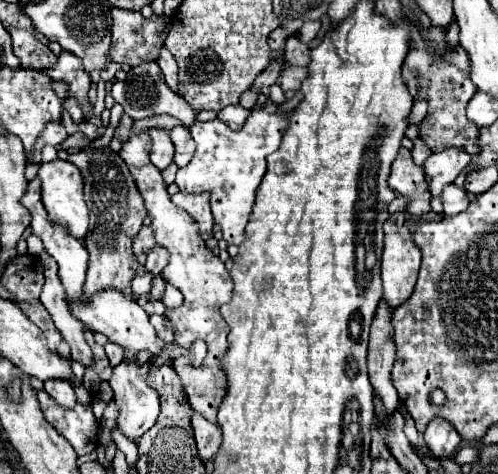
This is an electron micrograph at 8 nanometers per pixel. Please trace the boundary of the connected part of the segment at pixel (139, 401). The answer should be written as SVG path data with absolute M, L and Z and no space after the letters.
M125 351L127 353L127 359L117 365L113 369L113 375L109 379L109 385L115 393L115 403L117 403L117 409L119 409L119 415L117 415L117 429L131 441L137 441L147 429L151 429L157 421L157 415L159 415L159 395L155 395L155 389L147 387L147 383L141 379L139 371L141 367L137 365L135 361L135 355L131 355L131 351Z

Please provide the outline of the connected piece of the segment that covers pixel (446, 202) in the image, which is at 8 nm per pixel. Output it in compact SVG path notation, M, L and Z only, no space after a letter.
M453 183L447 185L447 187L443 187L441 201L443 201L443 213L445 213L445 215L457 215L457 213L465 211L465 207L469 205L465 191L459 189L459 187L453 185Z

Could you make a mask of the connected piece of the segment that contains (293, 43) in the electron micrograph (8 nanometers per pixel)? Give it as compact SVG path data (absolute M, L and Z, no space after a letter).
M295 35L287 39L287 47L285 47L285 59L289 65L301 65L307 67L311 61L311 51L305 43L301 43Z

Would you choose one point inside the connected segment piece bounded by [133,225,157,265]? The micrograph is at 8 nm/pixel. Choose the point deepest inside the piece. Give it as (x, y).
(144, 242)

